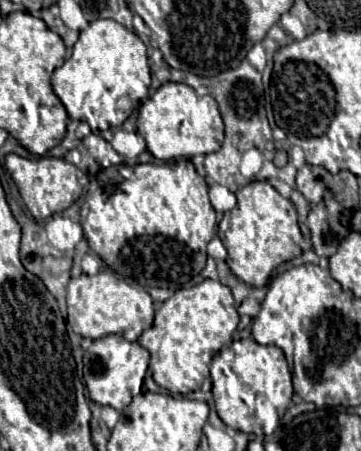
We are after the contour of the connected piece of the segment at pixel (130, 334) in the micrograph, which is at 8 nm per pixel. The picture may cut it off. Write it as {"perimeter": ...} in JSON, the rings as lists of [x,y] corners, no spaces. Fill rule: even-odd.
{"perimeter":[[[103,269],[97,275],[81,275],[69,281],[67,313],[69,327],[83,337],[101,339],[105,335],[117,333],[127,341],[137,341],[143,329],[153,325],[153,299],[147,291],[139,291],[119,279],[111,269]]]}

